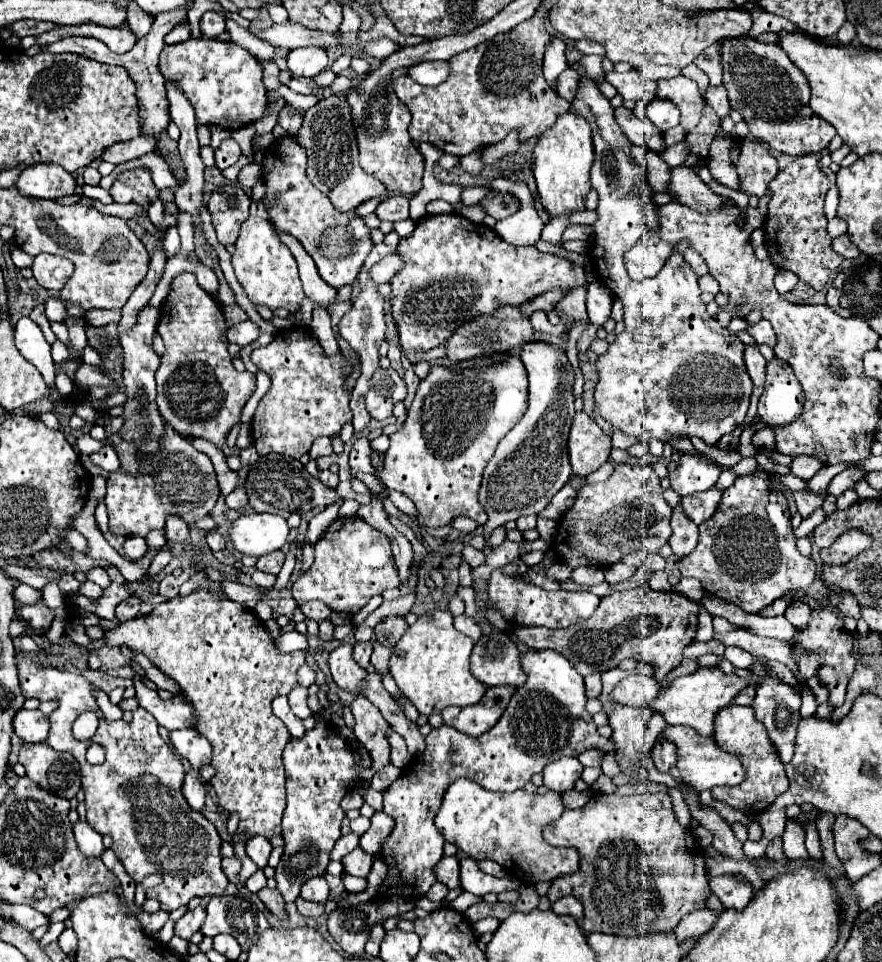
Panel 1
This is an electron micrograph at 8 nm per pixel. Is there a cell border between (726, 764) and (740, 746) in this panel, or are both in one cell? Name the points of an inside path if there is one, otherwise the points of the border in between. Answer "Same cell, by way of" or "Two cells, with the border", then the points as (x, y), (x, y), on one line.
Two cells, with the border (713, 789), (717, 786), (733, 787), (740, 785), (745, 779), (745, 769), (736, 755), (722, 751), (712, 738)

